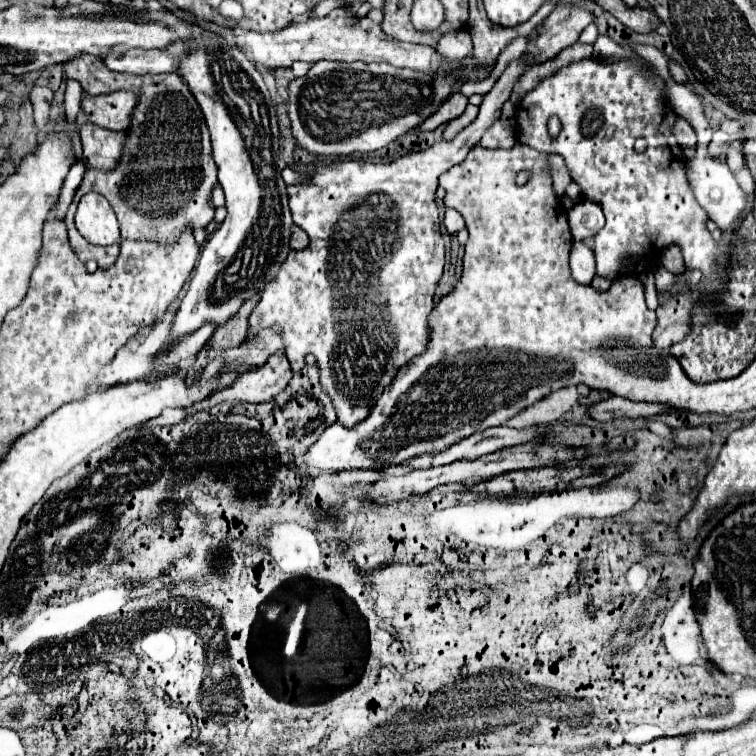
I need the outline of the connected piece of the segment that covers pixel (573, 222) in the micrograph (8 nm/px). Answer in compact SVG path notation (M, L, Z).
M582 198L580 202L574 204L574 208L568 212L568 220L570 220L570 230L574 240L590 238L604 226L602 208L588 198Z

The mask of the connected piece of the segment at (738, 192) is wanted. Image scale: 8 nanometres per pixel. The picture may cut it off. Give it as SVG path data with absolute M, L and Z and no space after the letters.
M694 156L692 160L686 162L686 178L688 178L688 184L694 190L694 196L696 196L698 204L708 212L710 220L714 220L716 226L722 232L734 232L738 222L740 222L740 214L746 208L748 196L738 186L730 168L726 164L720 164L720 162L712 160L710 156Z

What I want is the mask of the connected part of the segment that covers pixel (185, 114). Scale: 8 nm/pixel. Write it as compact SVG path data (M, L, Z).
M76 56L76 60L68 60L68 64L62 64L64 74L78 80L84 88L86 94L98 96L98 94L112 94L116 90L124 90L124 92L134 92L138 96L138 104L130 116L130 126L126 130L126 142L122 148L122 156L116 164L114 170L108 172L100 172L98 168L88 168L84 172L82 184L78 186L74 200L68 208L68 214L64 218L66 226L68 226L68 238L70 238L70 246L76 252L76 256L86 262L86 260L96 260L98 268L110 268L112 262L116 262L118 258L118 246L94 246L88 244L88 240L84 236L78 234L78 230L74 228L74 212L78 206L78 200L82 194L86 192L98 192L102 196L106 196L106 200L110 202L112 210L118 216L120 228L122 228L122 236L126 240L148 240L148 242L156 242L156 244L176 244L176 240L180 238L180 232L184 230L196 230L196 228L206 228L212 218L214 218L214 206L210 202L212 198L212 190L218 184L216 178L216 162L212 158L212 146L210 146L210 132L206 126L206 120L200 112L200 106L196 104L196 98L192 96L192 90L188 88L188 84L184 84L184 78L180 74L122 74L122 72L110 72L104 64L104 60L94 58L94 56Z

